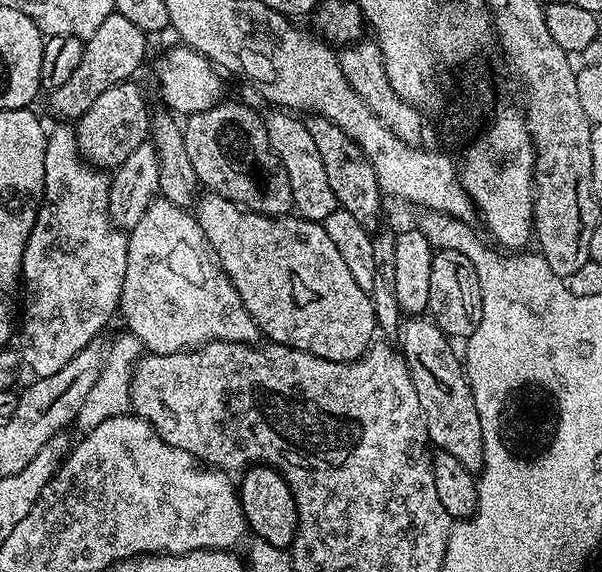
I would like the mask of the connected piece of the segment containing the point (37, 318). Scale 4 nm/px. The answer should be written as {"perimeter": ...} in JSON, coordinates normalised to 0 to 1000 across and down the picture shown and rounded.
{"perimeter":[[[95,219],[101,220],[83,226],[75,236],[75,341],[61,365],[61,383],[51,399],[35,463],[42,551],[32,556],[32,626],[60,659],[98,650],[145,601],[159,596],[166,577],[186,559],[188,549],[191,556],[196,547],[204,490],[211,483],[214,411],[181,381],[183,306],[141,281],[128,260],[128,231],[120,219]]]}

